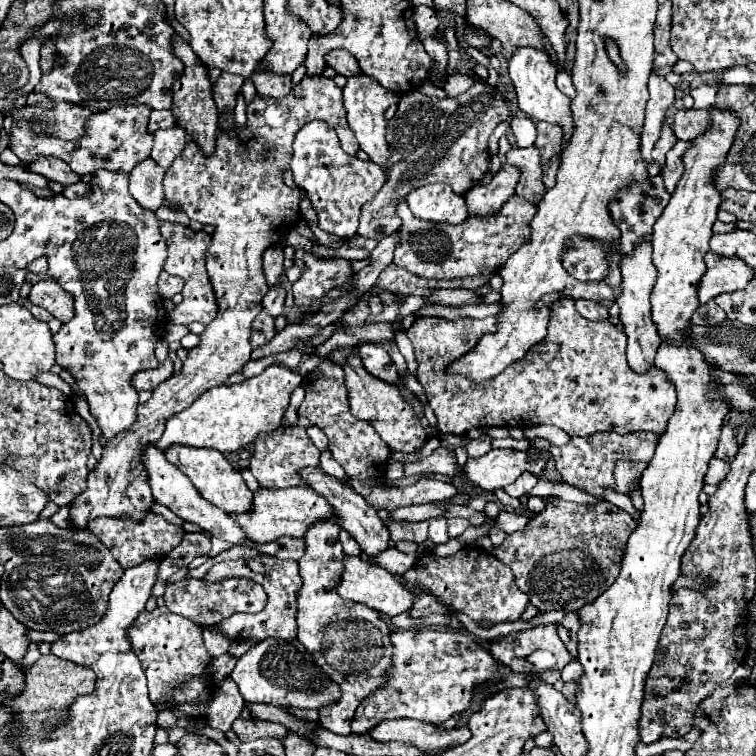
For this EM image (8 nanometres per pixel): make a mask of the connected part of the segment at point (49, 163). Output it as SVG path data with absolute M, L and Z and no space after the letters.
M40 157L38 161L30 163L28 169L34 171L34 173L40 173L44 177L48 177L50 181L62 183L64 187L66 185L74 185L74 183L78 183L82 179L78 173L68 171L68 165L62 159L56 159L56 157Z

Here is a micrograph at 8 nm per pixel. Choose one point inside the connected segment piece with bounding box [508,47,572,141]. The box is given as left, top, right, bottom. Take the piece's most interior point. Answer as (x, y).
(534, 76)

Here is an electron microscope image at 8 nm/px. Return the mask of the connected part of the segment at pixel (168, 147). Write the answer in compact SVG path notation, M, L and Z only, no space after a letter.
M178 125L170 127L170 129L164 129L164 131L158 131L154 133L154 147L152 147L152 159L168 169L174 159L182 153L186 145L186 131Z

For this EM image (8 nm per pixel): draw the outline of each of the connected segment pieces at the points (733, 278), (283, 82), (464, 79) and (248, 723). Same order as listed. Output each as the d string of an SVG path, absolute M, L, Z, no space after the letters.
M706 253L706 273L698 283L698 299L700 305L708 303L720 293L730 293L744 289L748 281L754 277L752 267L748 267L738 257L720 257L716 253Z
M252 73L256 91L266 97L284 97L292 89L292 77L278 77L274 73Z
M456 73L456 75L450 75L446 79L444 91L448 93L448 97L456 97L456 95L464 93L466 89L470 89L470 85L474 85L474 77L472 75L468 75L468 73Z
M238 717L232 723L232 731L238 735L238 739L242 743L254 741L254 739L262 739L262 737L282 739L288 733L288 729L278 725L278 723L272 723L272 721L252 721L252 719L242 719L242 717Z

